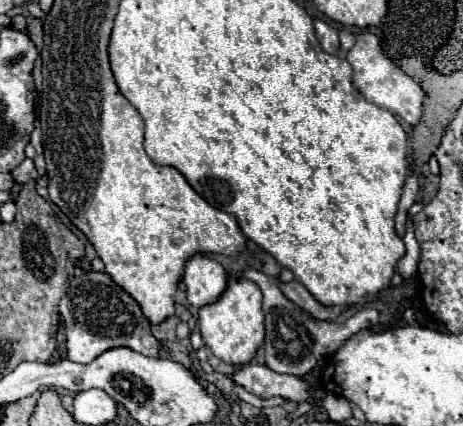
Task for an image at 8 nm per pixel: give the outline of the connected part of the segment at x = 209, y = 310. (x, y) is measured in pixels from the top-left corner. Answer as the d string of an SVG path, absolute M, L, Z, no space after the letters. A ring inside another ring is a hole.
M228 276L228 286L220 298L198 310L198 326L206 346L214 356L242 366L252 360L258 346L264 340L264 314L262 314L262 292L244 276Z

